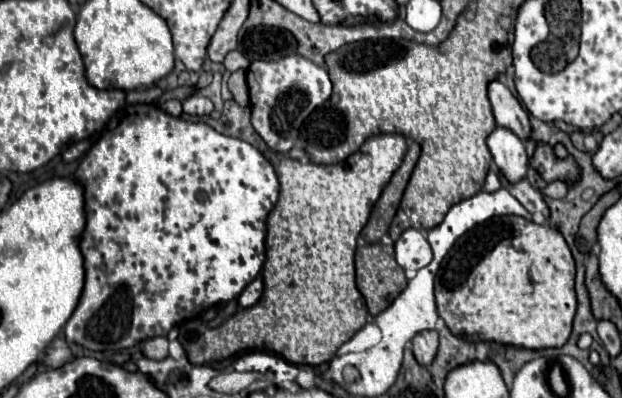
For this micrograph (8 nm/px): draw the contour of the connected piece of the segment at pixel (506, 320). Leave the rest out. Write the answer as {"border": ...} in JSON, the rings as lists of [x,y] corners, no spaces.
{"border":[[[496,216],[490,218],[472,230],[468,230],[464,236],[458,238],[458,242],[450,248],[446,258],[440,264],[440,270],[436,274],[436,306],[440,318],[446,322],[446,326],[454,334],[462,334],[464,338],[494,338],[494,342],[510,342],[512,346],[530,346],[530,348],[560,348],[568,340],[572,332],[572,320],[576,314],[576,292],[574,292],[574,258],[572,252],[562,238],[560,230],[550,224],[536,224],[532,220],[520,218],[520,216]]]}

